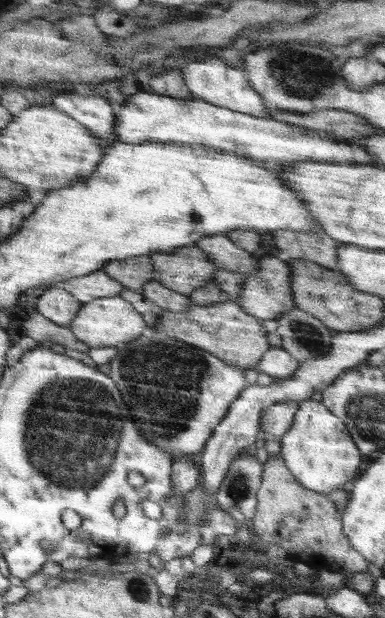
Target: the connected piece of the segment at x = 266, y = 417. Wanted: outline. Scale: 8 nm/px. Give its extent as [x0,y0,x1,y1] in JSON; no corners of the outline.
[260,400,299,439]

